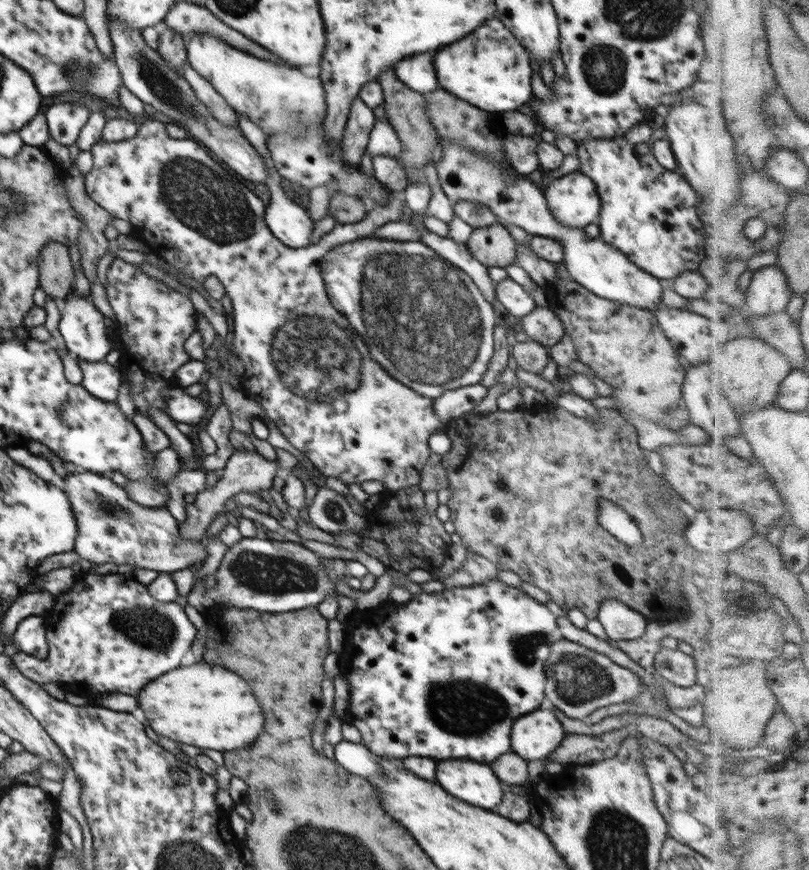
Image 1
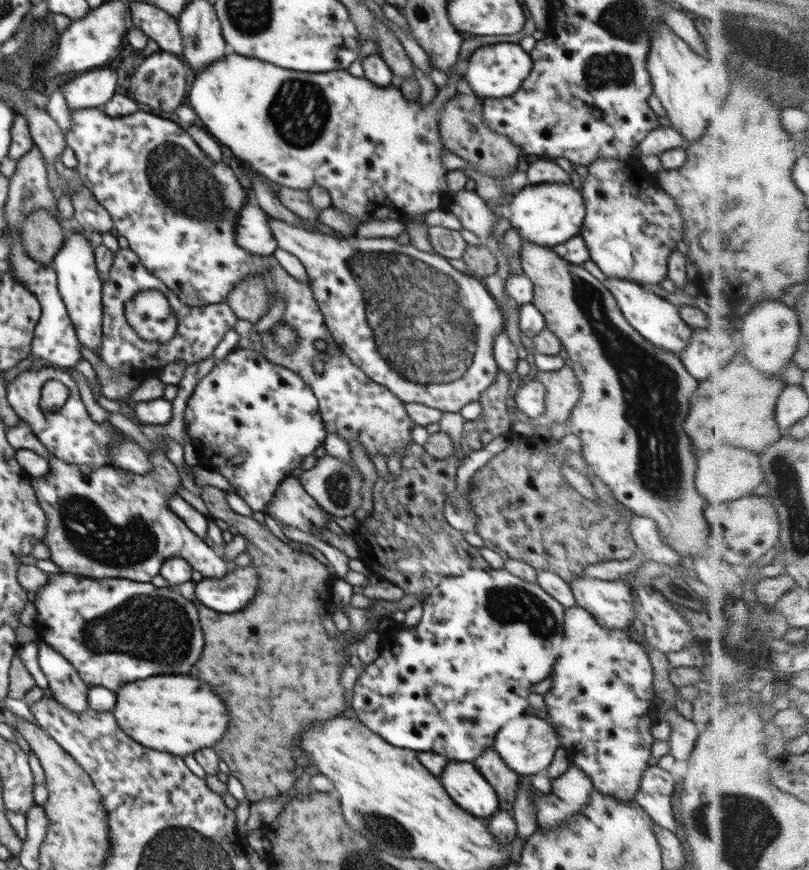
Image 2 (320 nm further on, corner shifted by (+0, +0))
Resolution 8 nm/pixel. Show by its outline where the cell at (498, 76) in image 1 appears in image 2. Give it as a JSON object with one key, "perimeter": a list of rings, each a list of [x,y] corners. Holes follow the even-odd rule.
{"perimeter":[[[503,38],[499,43],[479,46],[468,59],[468,69],[464,78],[470,83],[472,90],[475,90],[475,94],[482,99],[513,96],[533,69],[530,53],[524,51],[517,41],[508,38]]]}

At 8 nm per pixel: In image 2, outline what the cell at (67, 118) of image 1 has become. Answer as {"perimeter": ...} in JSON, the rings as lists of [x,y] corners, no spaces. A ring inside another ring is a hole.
{"perimeter":[[[108,66],[87,72],[88,74],[73,78],[60,86],[70,110],[82,107],[101,108],[116,93],[118,68]]]}

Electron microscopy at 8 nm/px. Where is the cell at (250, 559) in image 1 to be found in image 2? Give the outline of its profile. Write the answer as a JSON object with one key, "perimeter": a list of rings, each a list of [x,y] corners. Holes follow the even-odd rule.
{"perimeter":[[[253,564],[236,567],[224,578],[206,578],[195,584],[195,598],[218,613],[232,614],[242,610],[254,598],[259,576]]]}

